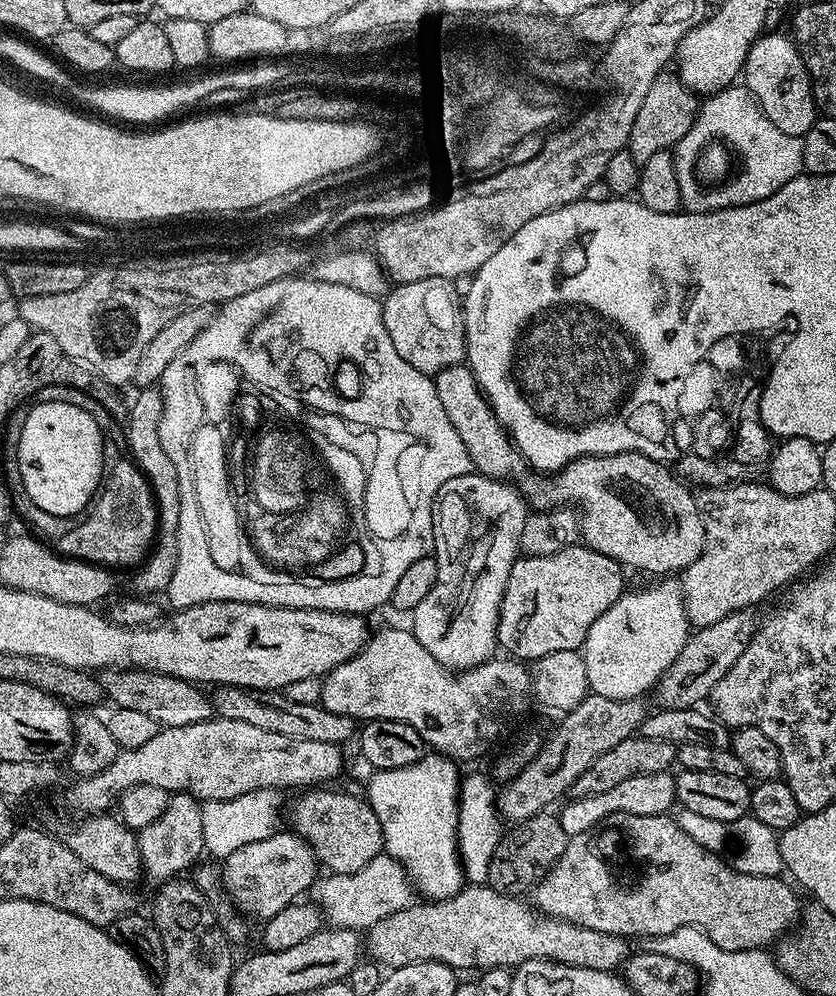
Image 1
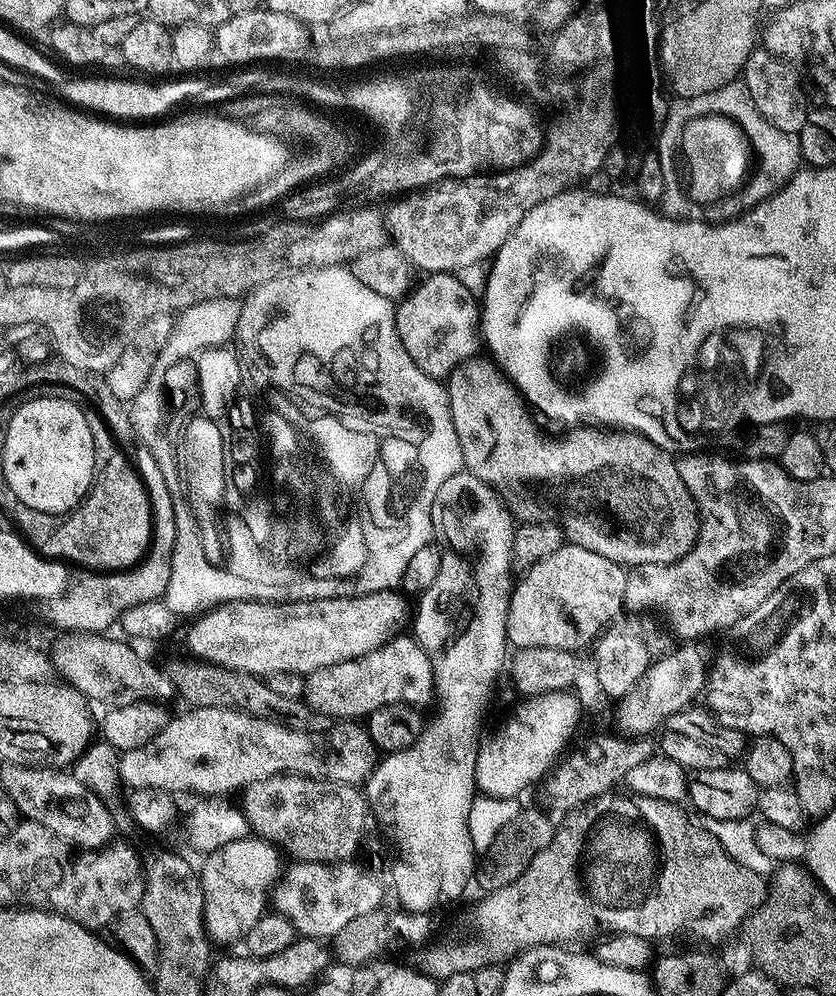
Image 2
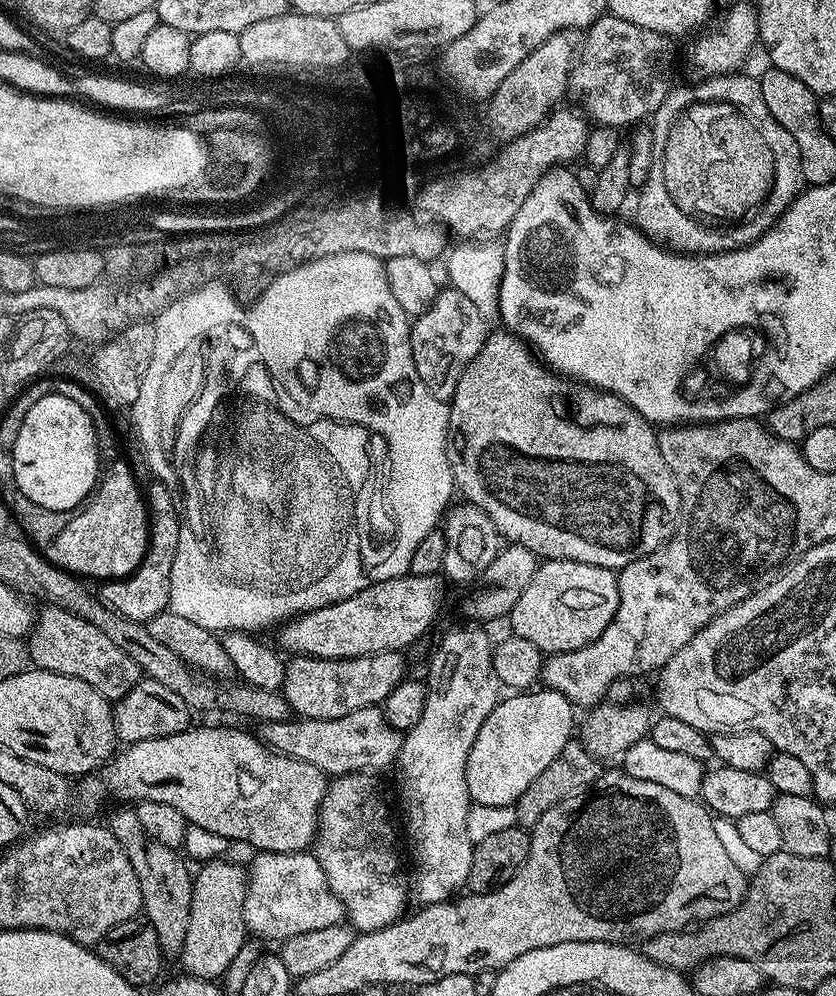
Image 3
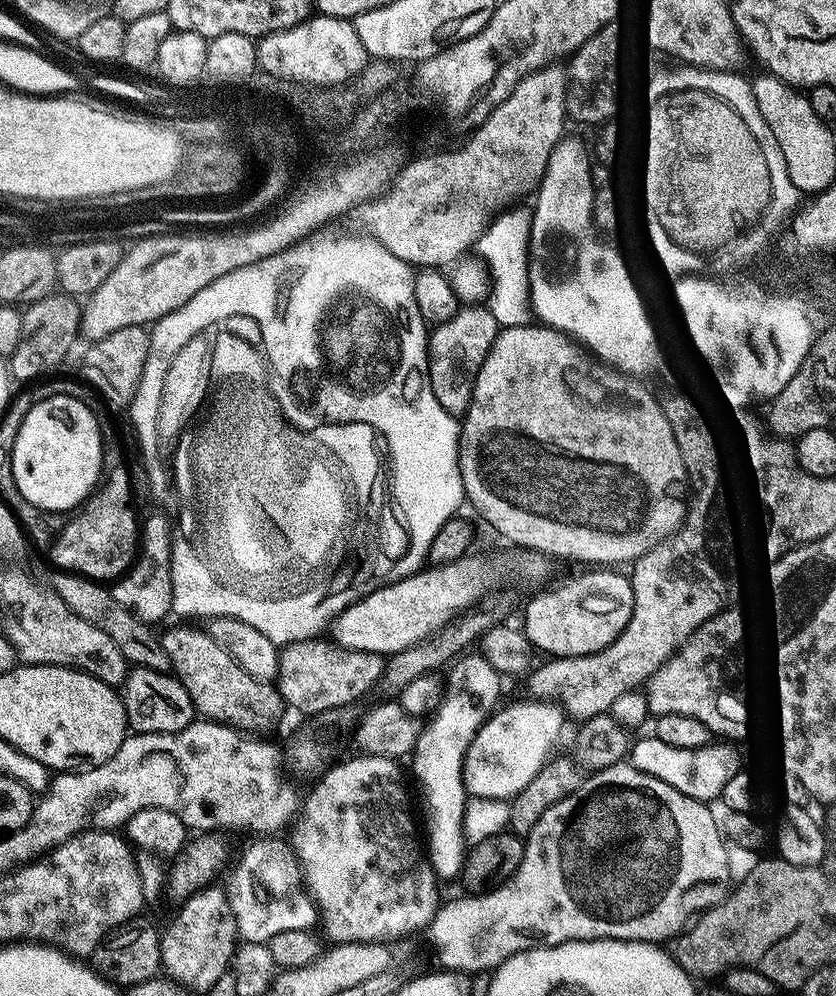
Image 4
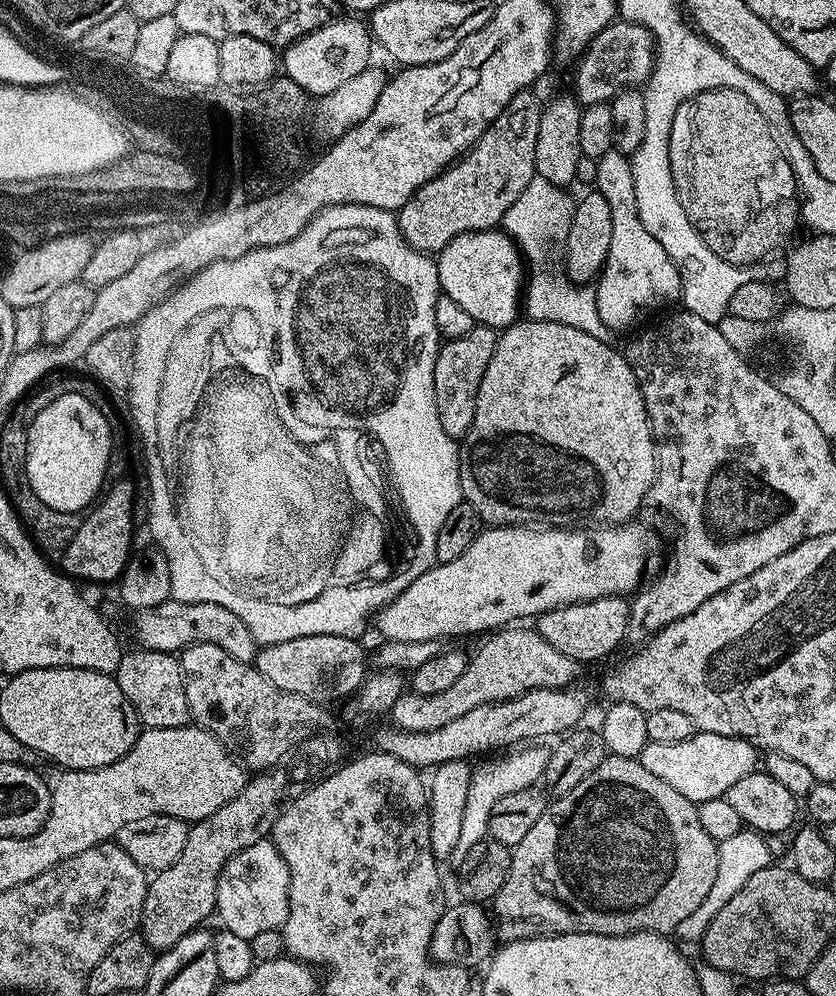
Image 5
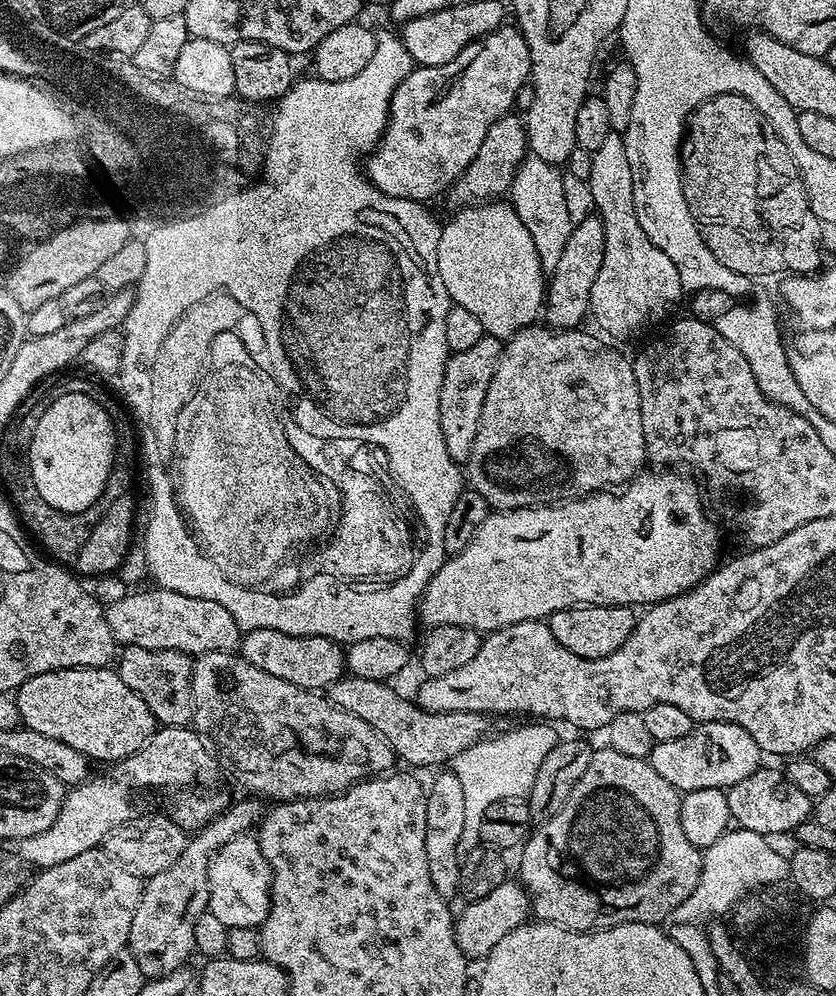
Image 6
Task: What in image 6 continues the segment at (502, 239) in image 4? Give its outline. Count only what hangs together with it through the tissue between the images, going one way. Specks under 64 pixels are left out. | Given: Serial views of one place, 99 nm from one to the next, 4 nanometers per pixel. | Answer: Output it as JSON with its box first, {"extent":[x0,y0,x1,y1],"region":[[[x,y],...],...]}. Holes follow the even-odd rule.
{"extent":[508,155,574,274],"region":[[[527,155],[515,172],[508,196],[511,206],[532,235],[544,272],[551,274],[554,266],[558,266],[559,256],[570,238],[574,223],[566,207],[563,171],[537,156]]]}

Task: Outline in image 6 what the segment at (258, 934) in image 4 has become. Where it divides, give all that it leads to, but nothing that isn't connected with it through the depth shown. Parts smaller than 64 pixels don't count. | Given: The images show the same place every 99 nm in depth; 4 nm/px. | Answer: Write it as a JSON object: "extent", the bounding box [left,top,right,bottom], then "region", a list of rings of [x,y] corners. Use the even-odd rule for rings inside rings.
{"extent":[207,834,272,929],"region":[[[241,834],[234,837],[226,846],[222,846],[214,854],[210,862],[208,871],[208,907],[207,911],[214,914],[214,918],[219,918],[222,926],[237,928],[246,926],[247,928],[259,929],[264,923],[266,914],[272,905],[272,871],[262,854],[262,846],[259,839],[252,834]]]}

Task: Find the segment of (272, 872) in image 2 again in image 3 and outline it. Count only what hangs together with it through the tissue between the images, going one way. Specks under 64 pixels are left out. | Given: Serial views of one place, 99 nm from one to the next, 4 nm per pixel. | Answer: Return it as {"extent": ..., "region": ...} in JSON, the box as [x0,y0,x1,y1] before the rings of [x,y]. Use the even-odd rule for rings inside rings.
{"extent":[179,858,248,980],"region":[[[228,858],[207,861],[192,881],[192,901],[190,918],[186,926],[186,938],[180,951],[179,963],[184,963],[183,971],[203,980],[223,977],[224,971],[234,962],[234,954],[246,942],[244,926],[244,895],[248,878],[243,867],[231,864]]]}

